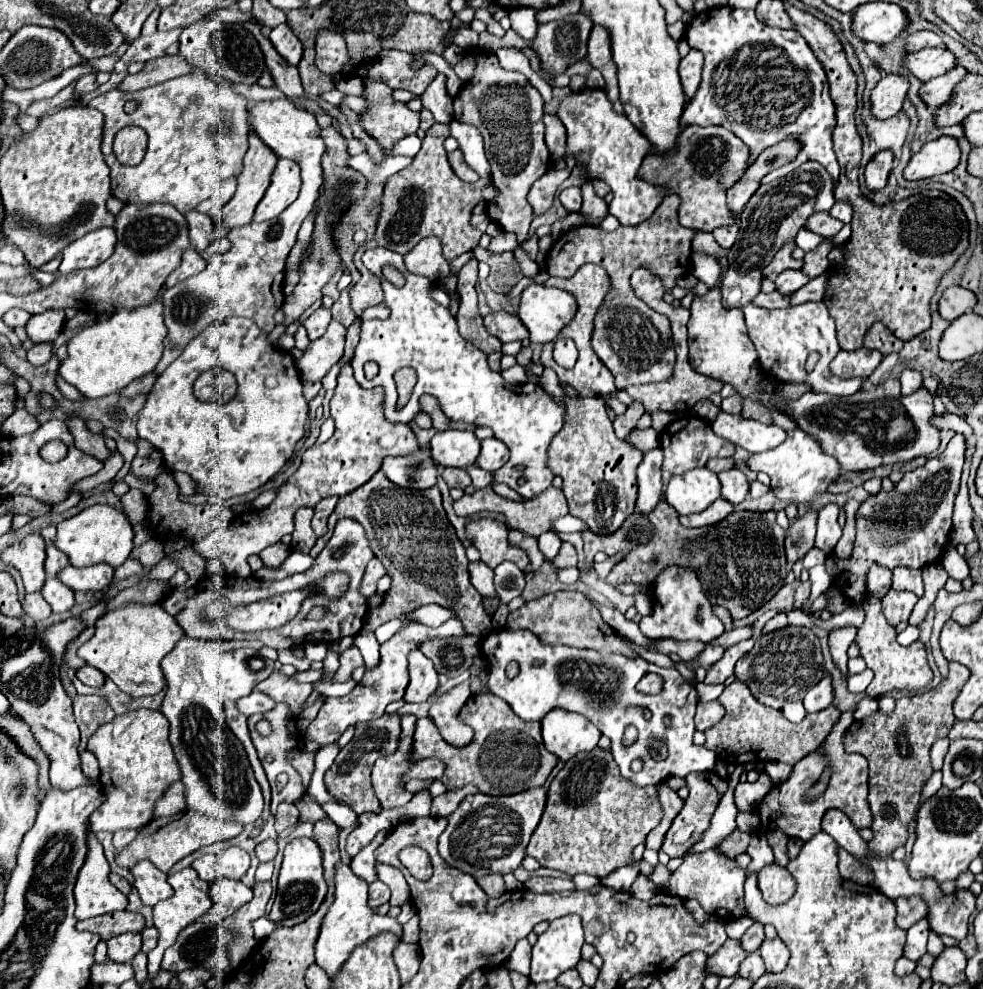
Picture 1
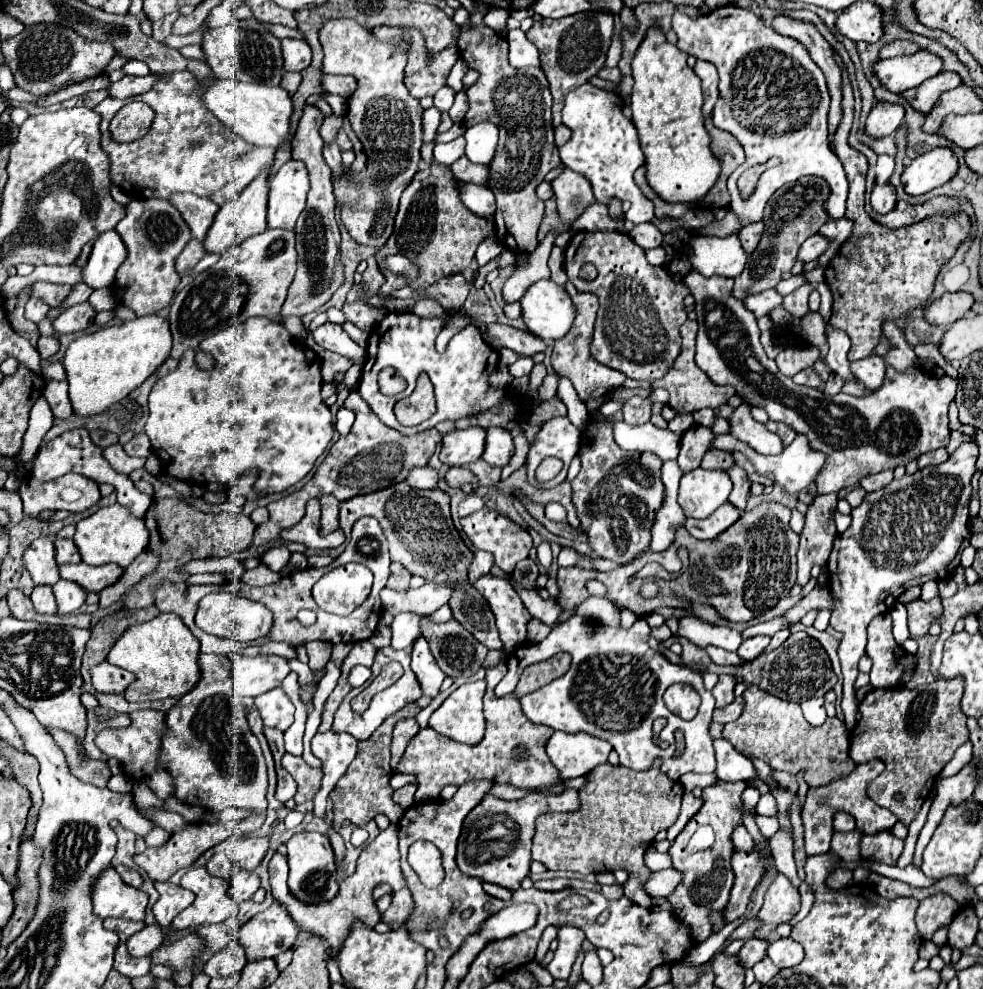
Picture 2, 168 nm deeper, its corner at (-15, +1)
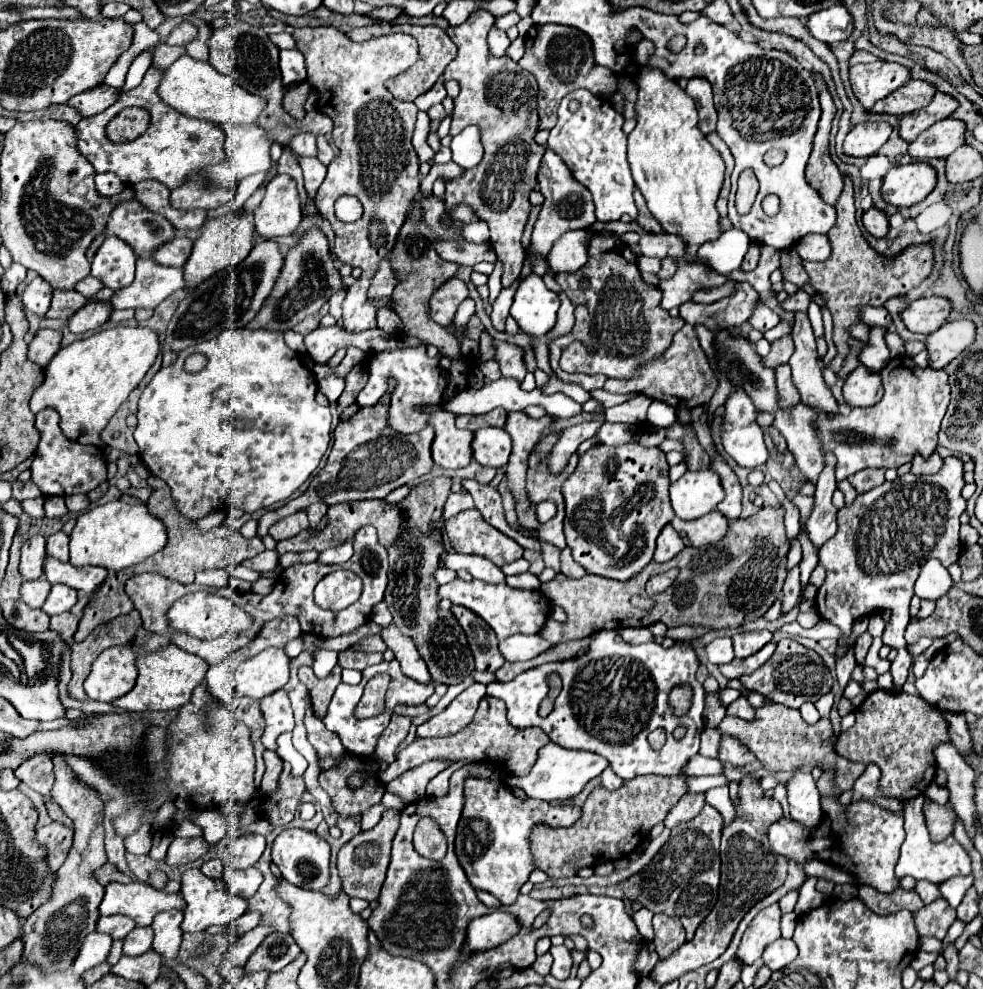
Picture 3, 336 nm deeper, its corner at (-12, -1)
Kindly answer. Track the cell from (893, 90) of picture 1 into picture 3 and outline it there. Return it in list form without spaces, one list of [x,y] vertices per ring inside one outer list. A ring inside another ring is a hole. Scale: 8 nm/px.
[[[865,122],[851,128],[843,140],[843,154],[855,158],[867,158],[881,150],[891,134],[891,126],[885,122]]]

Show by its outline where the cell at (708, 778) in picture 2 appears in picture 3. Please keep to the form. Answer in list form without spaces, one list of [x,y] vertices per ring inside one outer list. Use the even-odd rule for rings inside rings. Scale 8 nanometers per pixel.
[[[727,786],[713,788],[705,796],[707,796],[707,802],[721,812],[721,816],[723,816],[725,822],[729,822],[733,818],[733,802],[729,798],[729,788]]]

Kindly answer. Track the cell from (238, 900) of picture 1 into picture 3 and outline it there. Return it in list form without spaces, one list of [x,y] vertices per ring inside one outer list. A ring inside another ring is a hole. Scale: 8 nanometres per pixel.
[[[253,866],[247,870],[225,868],[222,879],[225,882],[226,890],[235,896],[241,896],[241,898],[251,898],[257,892],[259,884],[263,882],[261,872]]]

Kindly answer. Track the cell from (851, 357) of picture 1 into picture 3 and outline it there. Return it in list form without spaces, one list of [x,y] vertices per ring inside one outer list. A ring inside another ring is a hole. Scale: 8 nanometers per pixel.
[[[861,366],[855,368],[843,384],[843,398],[845,404],[851,408],[867,408],[877,404],[883,398],[883,386],[879,374],[863,370]]]

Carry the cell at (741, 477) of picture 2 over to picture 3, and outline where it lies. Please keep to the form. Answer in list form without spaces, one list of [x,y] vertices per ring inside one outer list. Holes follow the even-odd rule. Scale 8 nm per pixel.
[[[717,454],[713,466],[711,466],[719,478],[721,478],[721,486],[725,488],[725,498],[723,502],[719,502],[717,510],[727,518],[727,520],[737,520],[741,514],[741,486],[737,476],[733,474],[733,470],[723,462],[723,458]]]

